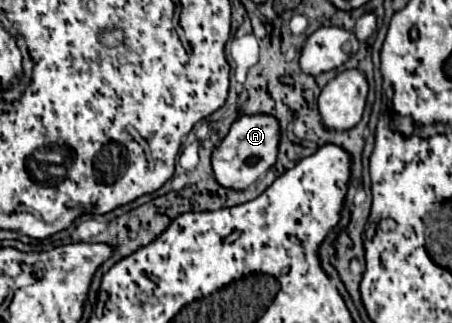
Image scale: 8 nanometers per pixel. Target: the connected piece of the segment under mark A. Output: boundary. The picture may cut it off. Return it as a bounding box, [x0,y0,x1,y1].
[212,115,278,191]

